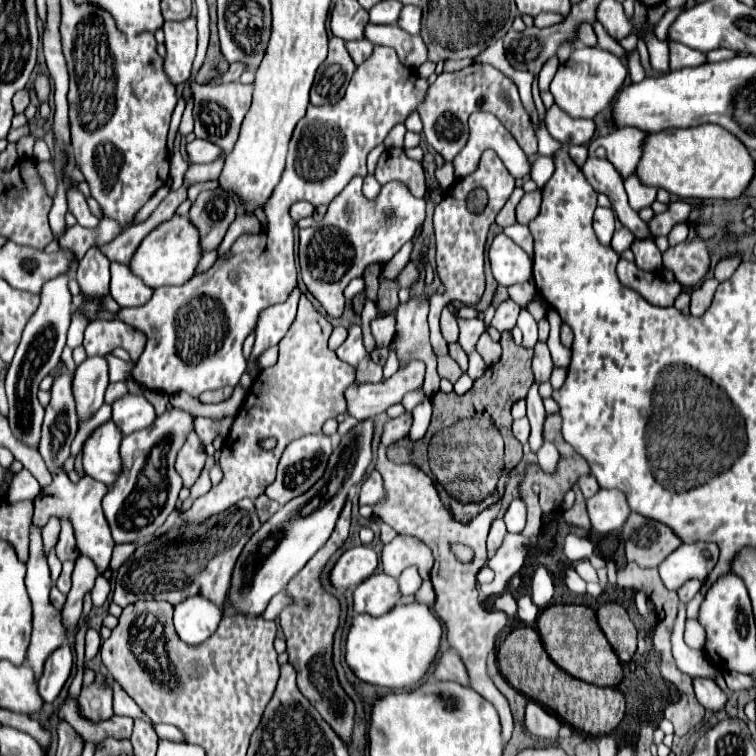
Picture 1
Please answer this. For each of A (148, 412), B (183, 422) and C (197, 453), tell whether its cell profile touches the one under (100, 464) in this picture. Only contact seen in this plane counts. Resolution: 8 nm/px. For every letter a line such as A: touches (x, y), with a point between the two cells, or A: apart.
A: touches (117, 426)
B: touches (122, 462)
C: apart

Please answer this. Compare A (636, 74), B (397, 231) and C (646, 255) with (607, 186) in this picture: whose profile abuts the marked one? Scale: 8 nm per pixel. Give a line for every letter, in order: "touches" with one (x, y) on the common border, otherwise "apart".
A: apart
B: apart
C: touches (643, 238)

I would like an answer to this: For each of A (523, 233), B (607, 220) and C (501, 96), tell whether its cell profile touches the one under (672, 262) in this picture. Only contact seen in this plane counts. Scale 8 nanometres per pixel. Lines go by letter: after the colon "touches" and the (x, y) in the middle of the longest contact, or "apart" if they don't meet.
A: apart
B: apart
C: apart

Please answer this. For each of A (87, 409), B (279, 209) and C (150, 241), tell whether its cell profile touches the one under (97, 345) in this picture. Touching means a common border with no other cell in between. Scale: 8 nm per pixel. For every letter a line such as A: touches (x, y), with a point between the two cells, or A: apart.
A: touches (94, 356)
B: touches (125, 323)
C: apart

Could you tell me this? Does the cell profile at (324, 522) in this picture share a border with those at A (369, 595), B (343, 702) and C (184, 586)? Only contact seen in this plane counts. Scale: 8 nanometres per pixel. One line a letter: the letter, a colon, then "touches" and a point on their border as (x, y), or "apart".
A: apart
B: touches (322, 546)
C: touches (237, 559)

